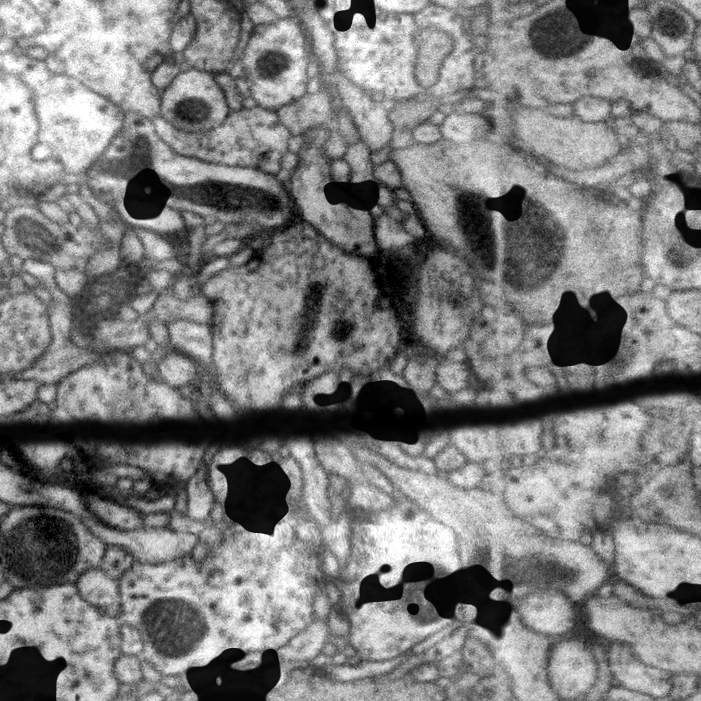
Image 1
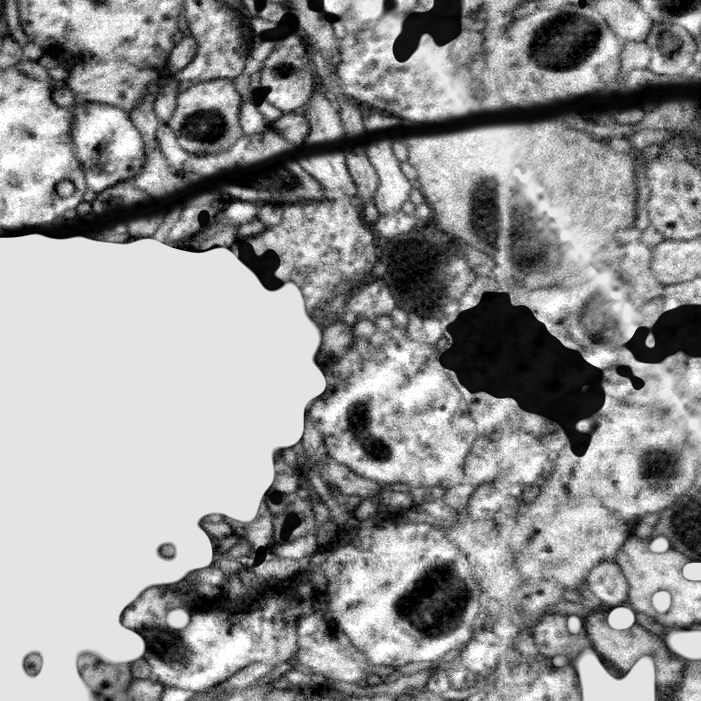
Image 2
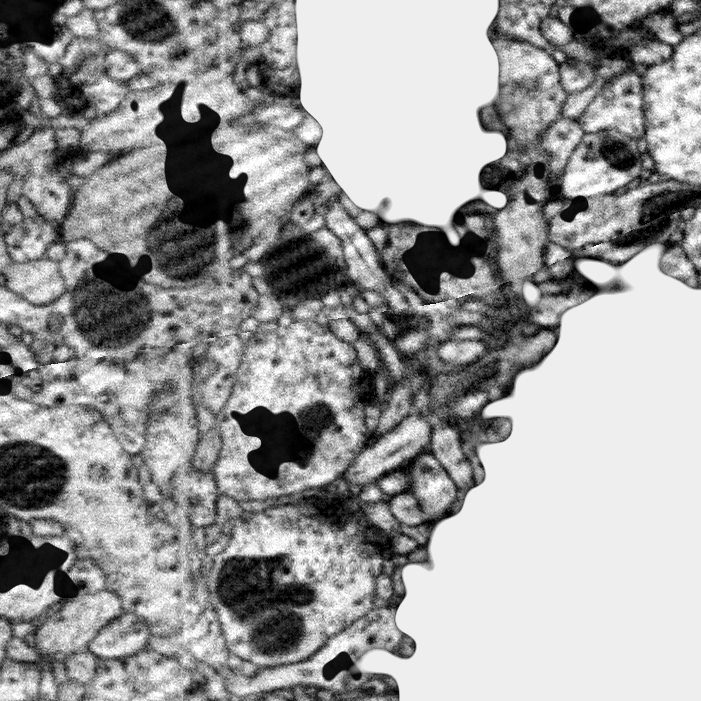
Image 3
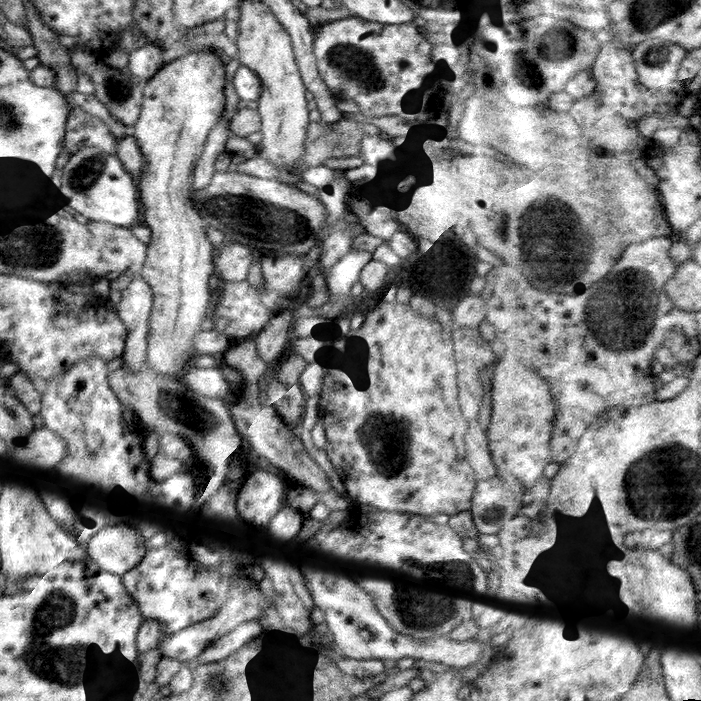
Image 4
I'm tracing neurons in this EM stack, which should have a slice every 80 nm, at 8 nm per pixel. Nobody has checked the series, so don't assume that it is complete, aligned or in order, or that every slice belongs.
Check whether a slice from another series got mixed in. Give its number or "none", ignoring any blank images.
none

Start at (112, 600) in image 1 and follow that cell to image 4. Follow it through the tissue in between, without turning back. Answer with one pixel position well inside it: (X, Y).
(118, 549)

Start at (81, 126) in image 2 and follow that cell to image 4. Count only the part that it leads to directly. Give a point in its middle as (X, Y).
(82, 128)

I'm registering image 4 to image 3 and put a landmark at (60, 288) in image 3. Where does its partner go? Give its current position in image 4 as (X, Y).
(674, 293)

